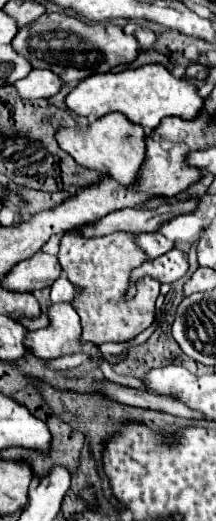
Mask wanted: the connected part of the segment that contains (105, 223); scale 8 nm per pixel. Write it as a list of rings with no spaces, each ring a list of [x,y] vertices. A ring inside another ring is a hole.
[[[186,198],[182,202],[174,202],[174,204],[162,204],[154,210],[148,208],[124,208],[118,212],[112,212],[110,216],[104,216],[102,220],[82,226],[80,234],[84,236],[106,236],[110,232],[132,232],[132,234],[140,234],[140,232],[156,232],[162,224],[170,222],[172,218],[180,216],[180,214],[188,214],[196,210],[196,198]]]

